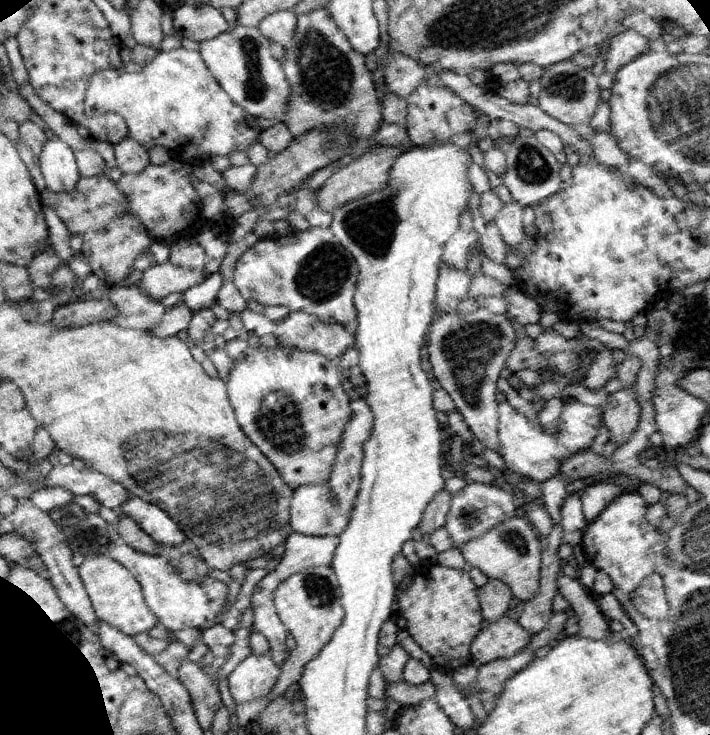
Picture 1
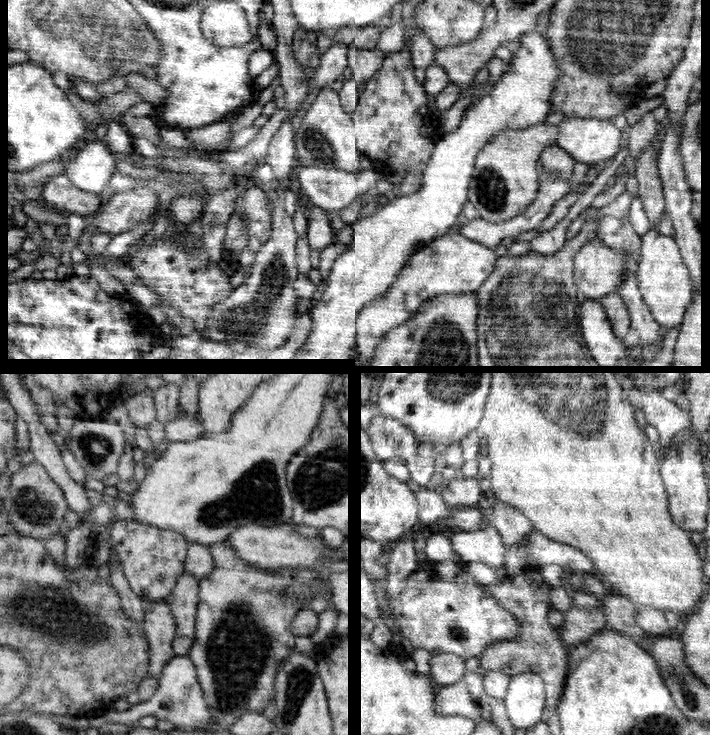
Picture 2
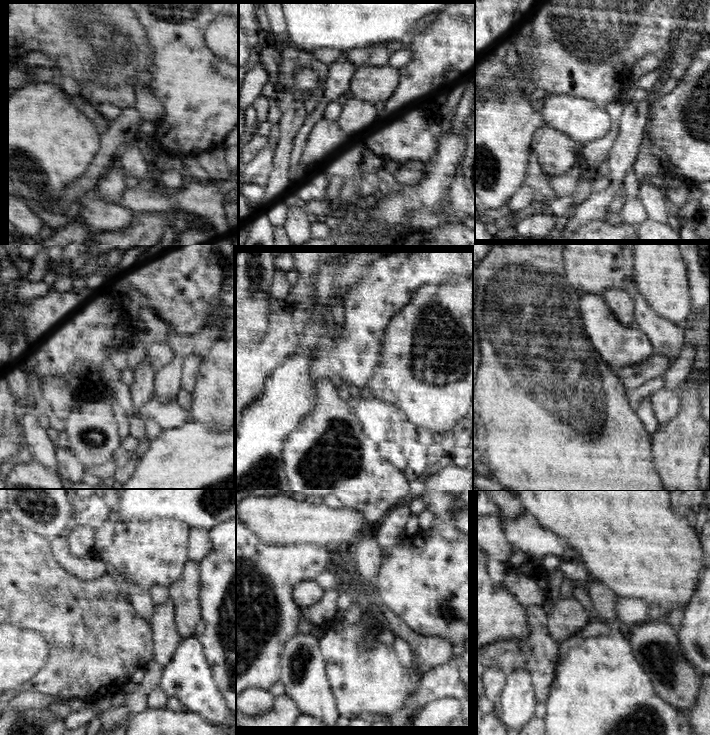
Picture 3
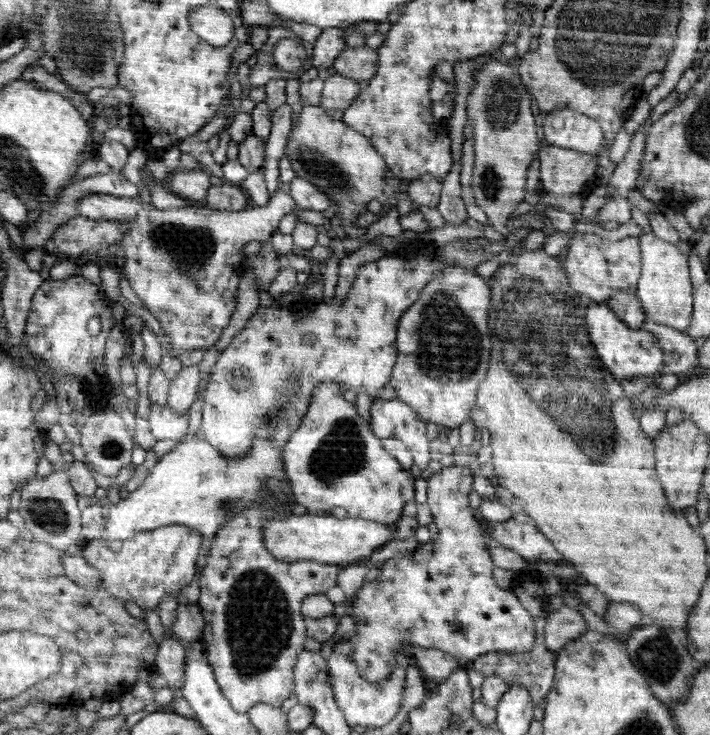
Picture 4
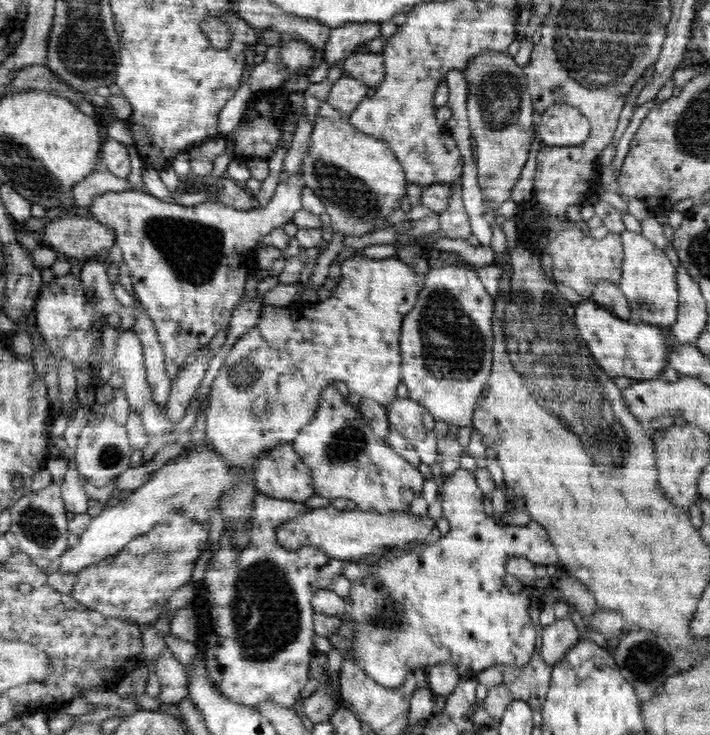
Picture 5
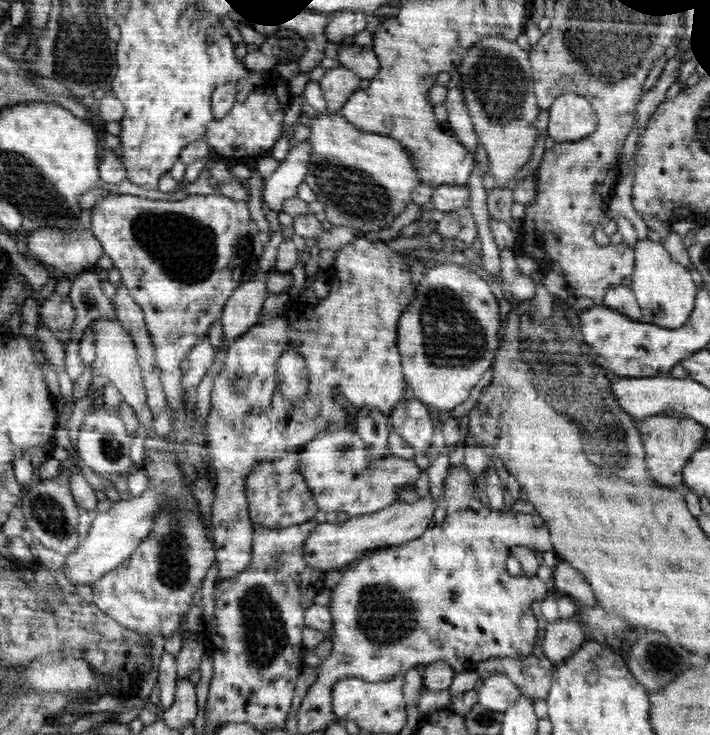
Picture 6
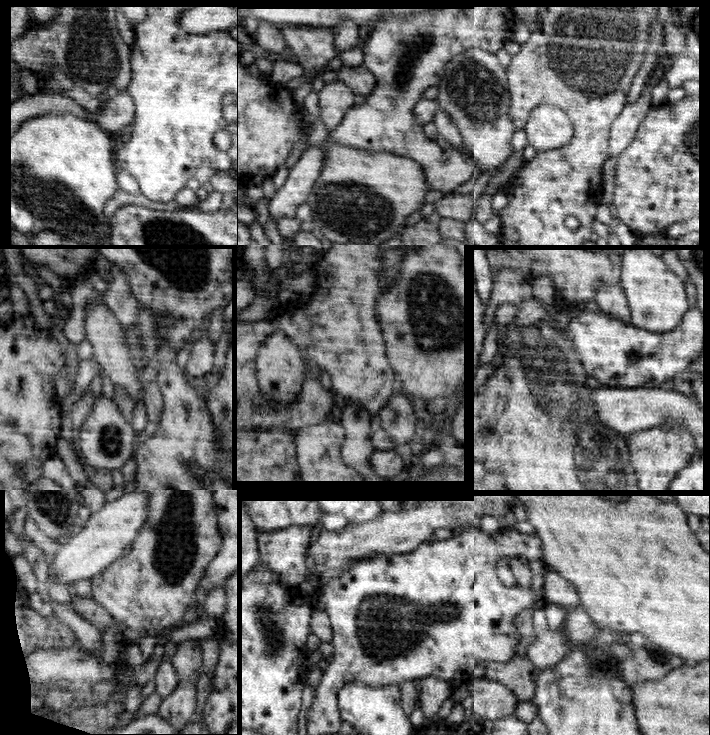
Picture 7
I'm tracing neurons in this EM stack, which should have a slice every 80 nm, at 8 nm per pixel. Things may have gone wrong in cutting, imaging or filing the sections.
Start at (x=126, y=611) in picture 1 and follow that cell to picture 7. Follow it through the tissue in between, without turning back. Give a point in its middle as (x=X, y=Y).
(x=657, y=301)

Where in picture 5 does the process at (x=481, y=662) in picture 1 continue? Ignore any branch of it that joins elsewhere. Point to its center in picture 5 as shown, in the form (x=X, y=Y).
(x=369, y=67)

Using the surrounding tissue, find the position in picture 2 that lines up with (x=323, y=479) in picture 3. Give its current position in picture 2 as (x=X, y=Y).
(x=316, y=492)

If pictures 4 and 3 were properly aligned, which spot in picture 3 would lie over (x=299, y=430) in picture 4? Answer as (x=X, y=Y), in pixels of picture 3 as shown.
(x=290, y=429)

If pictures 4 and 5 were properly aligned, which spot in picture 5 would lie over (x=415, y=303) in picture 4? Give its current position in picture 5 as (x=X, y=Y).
(x=416, y=306)

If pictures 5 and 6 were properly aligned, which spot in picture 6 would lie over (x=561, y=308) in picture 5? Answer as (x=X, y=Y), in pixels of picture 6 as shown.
(x=570, y=312)

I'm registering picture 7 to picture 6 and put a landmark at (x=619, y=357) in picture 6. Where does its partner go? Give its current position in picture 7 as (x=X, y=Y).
(x=611, y=365)

